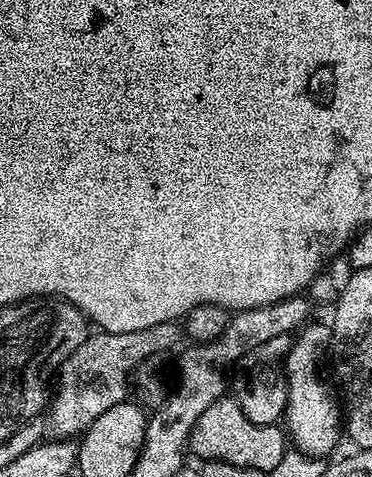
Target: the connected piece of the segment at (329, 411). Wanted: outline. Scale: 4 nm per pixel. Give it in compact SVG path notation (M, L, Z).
M306 323L296 333L294 344L285 356L283 375L288 405L285 407L283 424L294 449L308 456L325 458L336 446L337 439L343 436L343 416L339 411L338 401L329 397L328 390L321 385L321 380L317 377L317 359L324 354L325 348L327 352L331 328L328 323L313 323Z

